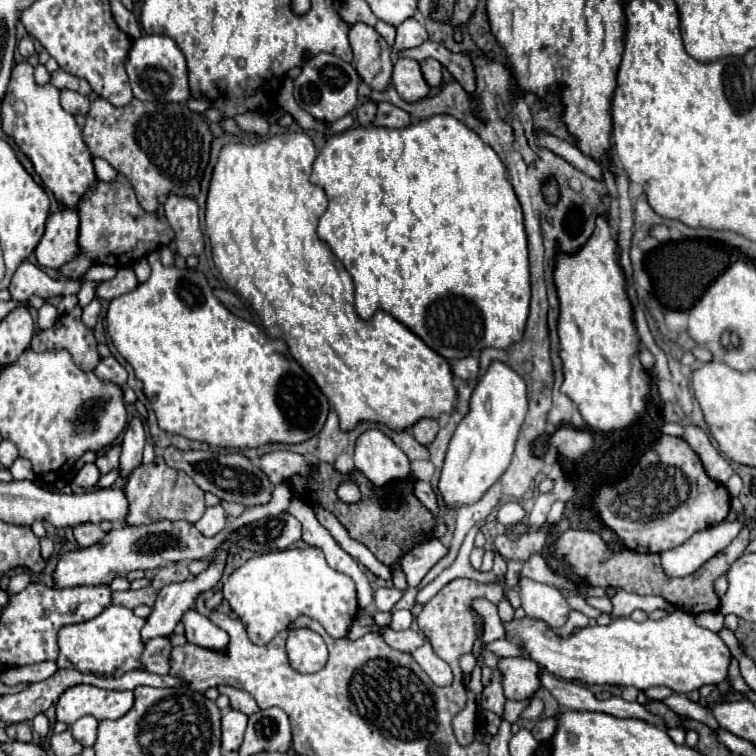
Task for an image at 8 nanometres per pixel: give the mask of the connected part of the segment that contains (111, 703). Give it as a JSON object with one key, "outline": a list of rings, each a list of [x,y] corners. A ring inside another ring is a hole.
{"outline":[[[75,685],[59,697],[59,701],[57,701],[57,721],[63,721],[63,723],[71,725],[85,715],[93,715],[97,721],[119,719],[131,707],[133,707],[133,691],[107,691],[107,689],[99,689],[99,687],[93,687],[93,685]]]}

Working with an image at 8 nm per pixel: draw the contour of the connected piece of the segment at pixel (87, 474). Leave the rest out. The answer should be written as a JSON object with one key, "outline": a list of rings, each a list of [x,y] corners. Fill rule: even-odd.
{"outline":[[[85,463],[85,465],[79,469],[79,473],[75,475],[73,483],[79,485],[81,489],[93,489],[99,479],[101,479],[101,471],[97,469],[97,465],[95,465],[95,463]]]}

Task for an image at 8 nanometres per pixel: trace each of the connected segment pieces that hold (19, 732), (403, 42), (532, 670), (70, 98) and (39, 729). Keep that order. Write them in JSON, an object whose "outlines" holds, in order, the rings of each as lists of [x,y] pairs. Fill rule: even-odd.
{"outlines":[[[[15,723],[7,727],[7,735],[11,741],[25,741],[31,743],[33,741],[33,733],[31,733],[31,725],[29,723]]],[[[407,19],[397,27],[397,37],[395,37],[395,47],[393,51],[401,51],[401,49],[411,49],[411,47],[419,47],[423,41],[427,41],[427,31],[425,27],[417,21],[417,19]]],[[[499,659],[497,669],[503,673],[503,689],[509,701],[529,699],[539,689],[539,665],[531,659]]],[[[63,89],[61,91],[61,105],[71,115],[79,115],[79,113],[85,115],[89,111],[89,97],[69,91],[69,89]]],[[[43,713],[33,719],[33,731],[39,735],[41,743],[47,739],[47,735],[49,735],[49,721],[47,721],[47,717]]]]}

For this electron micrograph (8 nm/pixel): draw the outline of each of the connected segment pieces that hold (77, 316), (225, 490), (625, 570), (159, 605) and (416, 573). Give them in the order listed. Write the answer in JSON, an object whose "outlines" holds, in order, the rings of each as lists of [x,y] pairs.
{"outlines":[[[[77,305],[67,315],[61,315],[47,331],[39,331],[31,341],[33,351],[65,349],[83,371],[93,371],[101,361],[93,331],[81,321],[81,307]]],[[[167,447],[163,451],[163,457],[167,465],[185,471],[203,491],[211,491],[223,501],[233,501],[251,507],[251,505],[263,505],[271,499],[271,481],[267,481],[267,475],[241,453],[223,455],[213,451],[181,451],[175,447]]],[[[745,527],[739,533],[739,537],[735,537],[731,541],[731,545],[727,545],[727,549],[719,551],[715,557],[711,557],[711,561],[707,561],[707,565],[699,567],[695,573],[691,573],[683,579],[663,575],[661,559],[657,553],[643,555],[643,553],[637,553],[631,549],[611,553],[609,547],[605,545],[605,541],[593,531],[577,531],[577,529],[565,531],[555,541],[551,553],[563,557],[579,577],[587,579],[589,585],[601,585],[601,587],[611,585],[611,587],[621,587],[623,591],[637,593],[637,595],[659,595],[659,597],[667,599],[669,603],[673,603],[677,609],[687,611],[691,615],[697,615],[703,611],[717,611],[719,597],[713,591],[713,581],[729,571],[729,567],[743,555],[747,543],[749,543],[749,529]]],[[[219,553],[219,555],[215,557],[215,561],[213,561],[203,573],[199,573],[197,577],[193,577],[193,579],[189,579],[189,581],[183,581],[183,583],[171,583],[171,585],[167,585],[167,587],[163,587],[163,589],[159,591],[159,595],[157,595],[157,601],[155,601],[155,605],[153,605],[151,615],[145,619],[145,625],[143,625],[143,629],[141,629],[141,641],[145,643],[145,641],[155,639],[155,637],[169,637],[169,635],[173,633],[175,625],[181,621],[183,613],[195,605],[197,595],[203,593],[203,591],[209,591],[209,589],[213,589],[213,587],[217,585],[217,581],[219,581],[221,575],[223,575],[225,565],[227,565],[227,555],[225,555],[225,553]]],[[[433,537],[427,539],[423,545],[417,545],[411,553],[407,553],[407,557],[401,557],[397,561],[397,567],[407,577],[409,587],[417,587],[421,579],[427,575],[427,571],[445,555],[447,555],[447,547],[443,547],[441,541]]]]}

